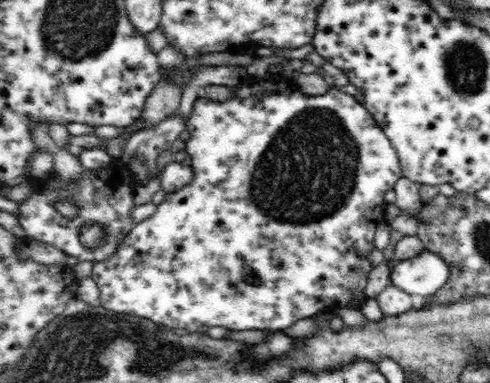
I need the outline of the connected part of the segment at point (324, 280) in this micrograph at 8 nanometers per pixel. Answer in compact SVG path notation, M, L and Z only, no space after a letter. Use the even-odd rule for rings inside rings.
M272 75L266 79L251 80L248 86L238 90L237 95L226 102L212 101L206 96L197 98L186 132L185 150L191 156L194 180L176 192L167 193L150 218L135 223L134 228L122 238L116 254L104 262L93 263L91 278L100 290L104 308L147 318L180 332L206 333L210 326L222 326L228 330L283 331L302 318L349 306L352 299L366 298L364 288L372 270L369 254L375 249L376 226L385 220L384 194L394 189L394 182L403 176L396 149L366 107L337 86L330 86L325 94L311 96L293 85L283 86L281 78Z

